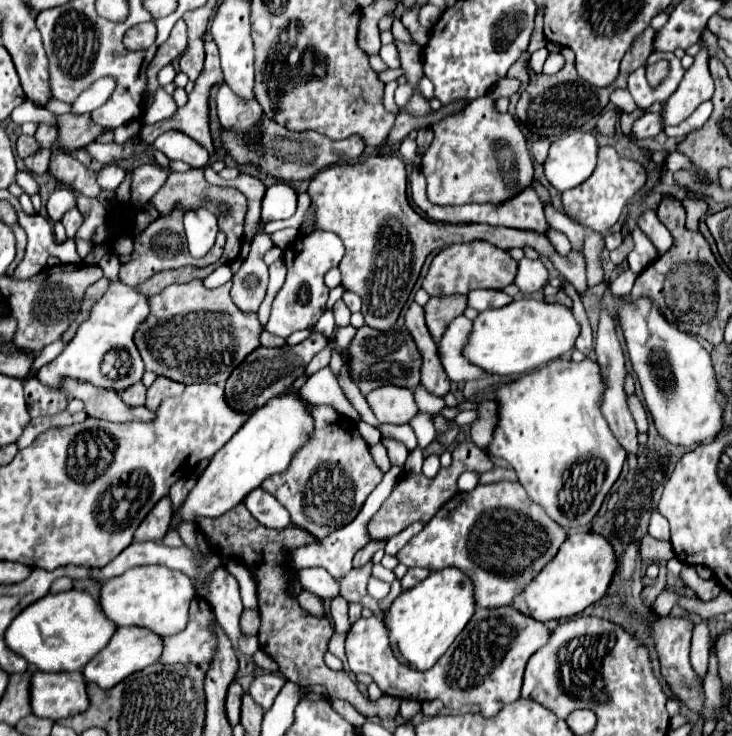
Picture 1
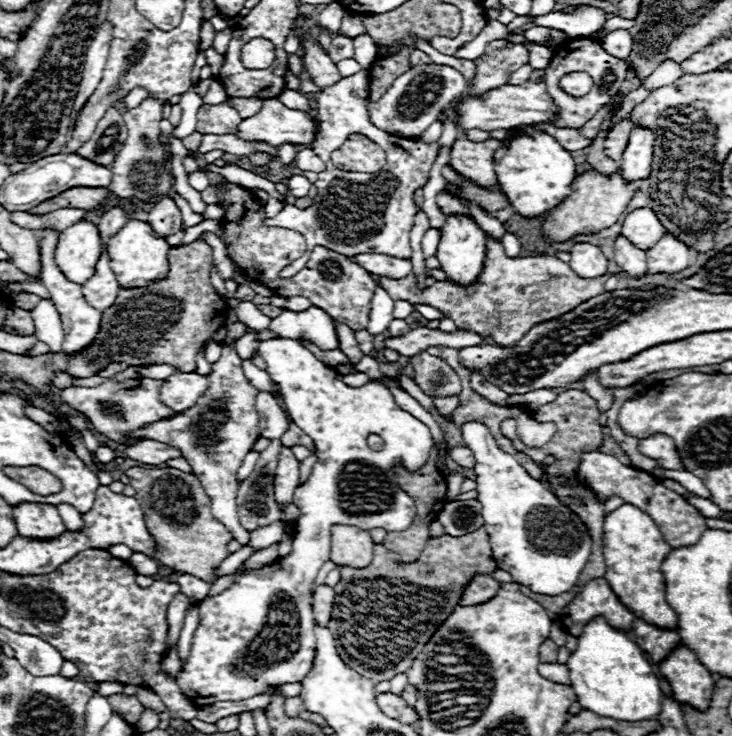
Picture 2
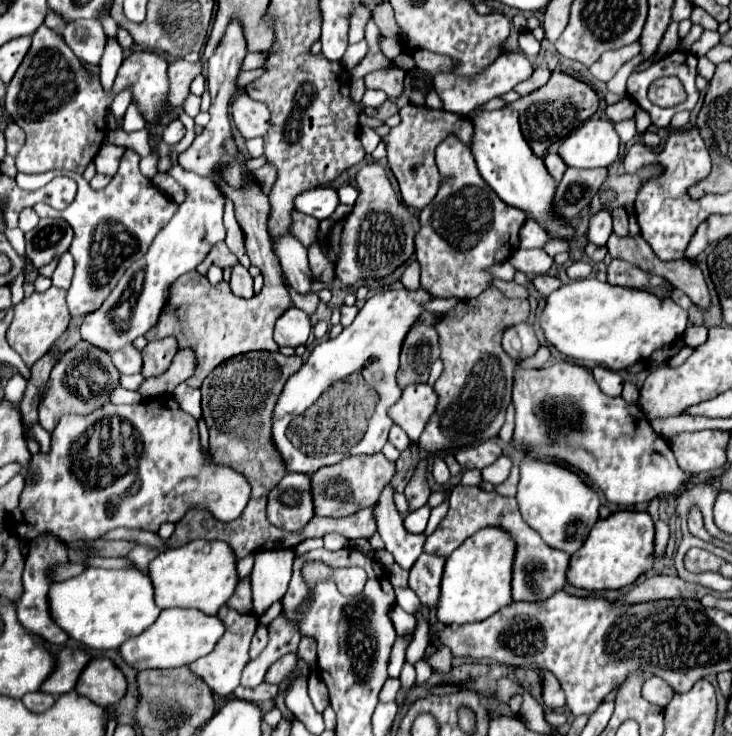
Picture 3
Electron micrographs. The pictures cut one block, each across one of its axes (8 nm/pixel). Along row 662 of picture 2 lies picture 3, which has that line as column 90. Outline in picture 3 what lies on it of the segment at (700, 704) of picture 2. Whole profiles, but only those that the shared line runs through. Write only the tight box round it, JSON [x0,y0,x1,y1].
[76,658,126,706]

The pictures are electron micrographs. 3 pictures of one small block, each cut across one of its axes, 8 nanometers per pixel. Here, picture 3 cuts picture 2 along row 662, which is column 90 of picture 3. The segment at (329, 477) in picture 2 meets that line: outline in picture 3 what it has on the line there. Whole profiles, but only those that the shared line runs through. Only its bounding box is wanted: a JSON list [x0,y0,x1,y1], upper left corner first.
[16,150,178,316]

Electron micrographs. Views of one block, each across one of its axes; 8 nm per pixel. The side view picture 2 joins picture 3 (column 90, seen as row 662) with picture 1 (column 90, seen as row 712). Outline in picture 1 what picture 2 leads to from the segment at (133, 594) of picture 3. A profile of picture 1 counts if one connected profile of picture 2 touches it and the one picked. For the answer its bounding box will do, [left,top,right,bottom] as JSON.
[4,590,116,672]

